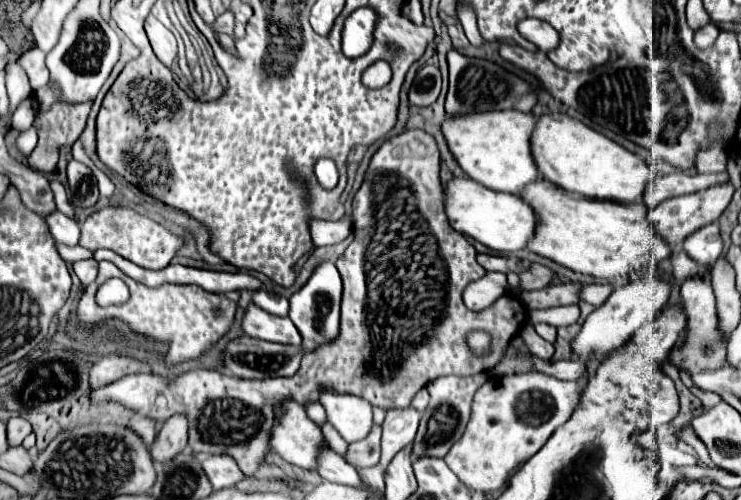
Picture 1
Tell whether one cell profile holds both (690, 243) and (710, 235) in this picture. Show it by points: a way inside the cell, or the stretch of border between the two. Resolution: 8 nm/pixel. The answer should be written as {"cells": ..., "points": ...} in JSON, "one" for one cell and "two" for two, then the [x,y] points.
{"cells":"one","points":[[698,238]]}

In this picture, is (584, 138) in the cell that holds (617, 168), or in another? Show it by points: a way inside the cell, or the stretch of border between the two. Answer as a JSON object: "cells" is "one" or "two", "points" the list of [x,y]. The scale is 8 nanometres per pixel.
{"cells":"one","points":[[592,162]]}

